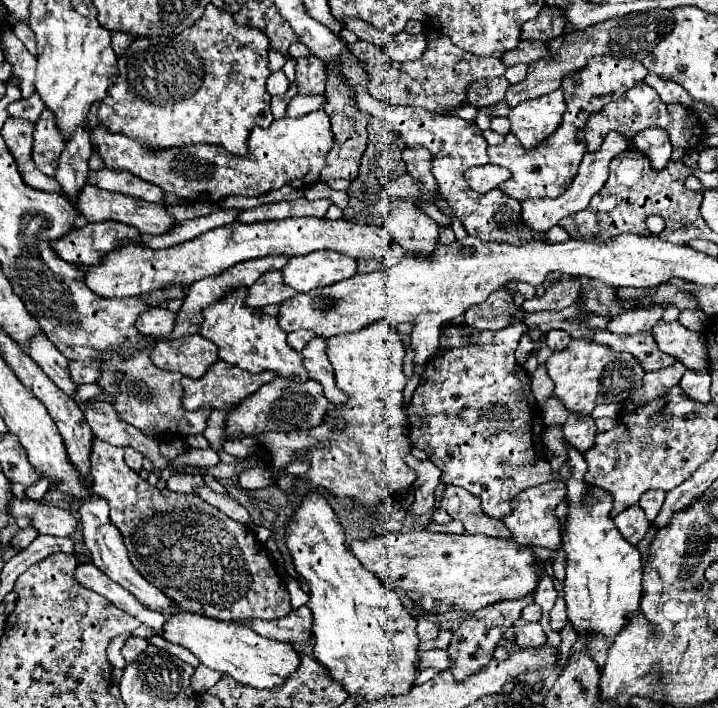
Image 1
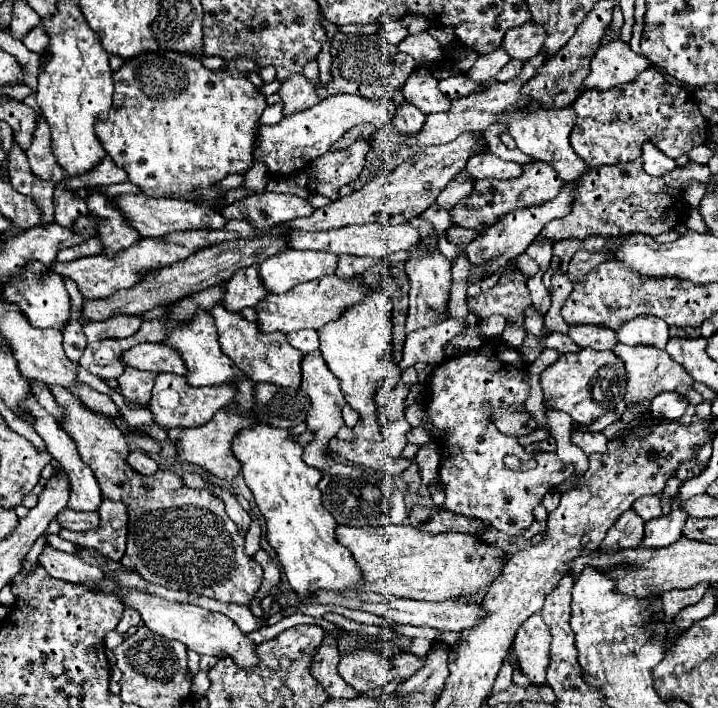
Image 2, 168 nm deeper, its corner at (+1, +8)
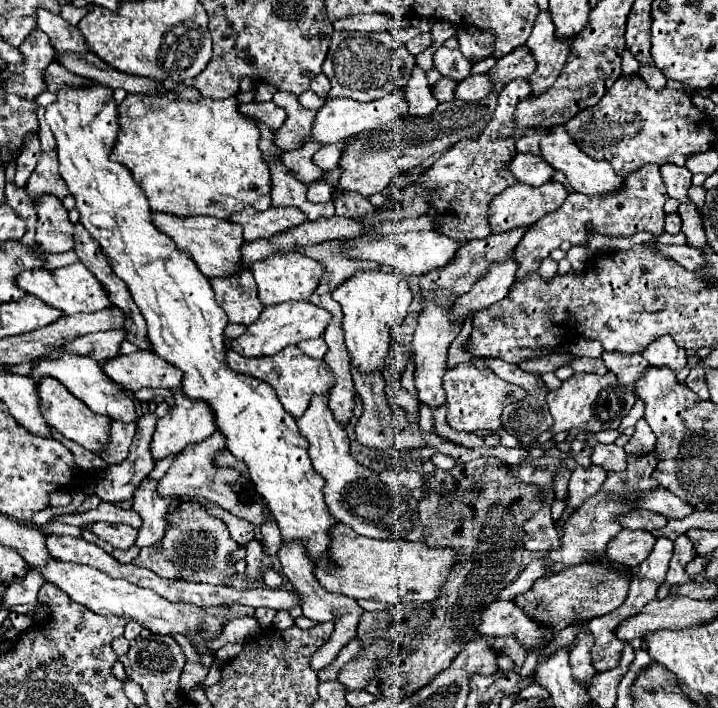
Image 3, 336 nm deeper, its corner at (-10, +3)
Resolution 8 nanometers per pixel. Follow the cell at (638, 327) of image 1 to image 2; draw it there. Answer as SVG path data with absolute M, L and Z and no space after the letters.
M639 315L637 319L629 319L629 323L621 325L621 331L615 331L619 341L625 345L655 345L665 349L669 339L669 325L655 315Z

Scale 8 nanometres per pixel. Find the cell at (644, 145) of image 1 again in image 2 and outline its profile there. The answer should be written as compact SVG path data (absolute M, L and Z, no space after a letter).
M643 143L643 155L641 155L641 159L643 159L645 171L649 175L657 175L657 177L669 173L677 165L675 159L669 159L663 151L657 151L657 147L653 143Z

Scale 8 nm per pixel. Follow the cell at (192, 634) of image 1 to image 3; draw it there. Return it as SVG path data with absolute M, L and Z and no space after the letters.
M48 560L46 566L42 566L42 568L32 566L32 568L38 570L46 582L50 582L56 588L60 588L62 592L66 592L74 602L82 604L84 608L88 608L96 614L102 614L102 616L120 616L126 622L138 622L142 628L146 628L154 634L166 636L170 632L180 632L184 636L190 636L190 632L196 630L198 624L204 624L208 634L210 634L210 640L214 640L222 630L220 620L216 616L204 612L204 608L198 608L194 604L184 604L184 602L174 604L170 600L164 600L162 596L158 596L152 590L138 588L136 584L130 584L128 580L110 578L108 574L104 574L96 568L90 568L90 566L60 562L60 560Z

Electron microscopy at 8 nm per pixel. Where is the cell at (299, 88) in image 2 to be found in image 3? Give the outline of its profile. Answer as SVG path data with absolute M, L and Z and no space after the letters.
M276 92L274 94L274 102L278 106L282 106L286 110L286 114L288 114L286 122L282 124L282 128L274 134L276 148L280 148L282 152L300 148L304 144L304 140L312 132L312 124L314 124L316 112L304 110L298 104L298 98L294 94L290 94L290 92Z

